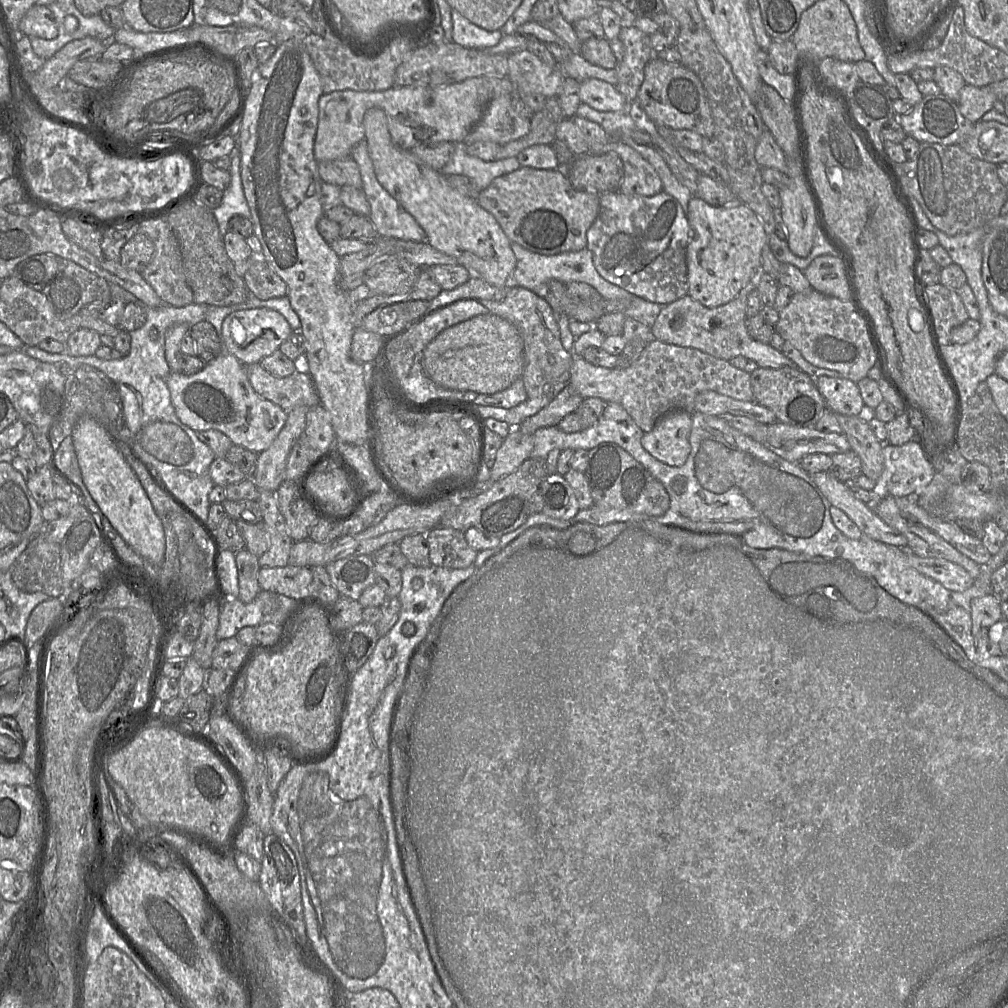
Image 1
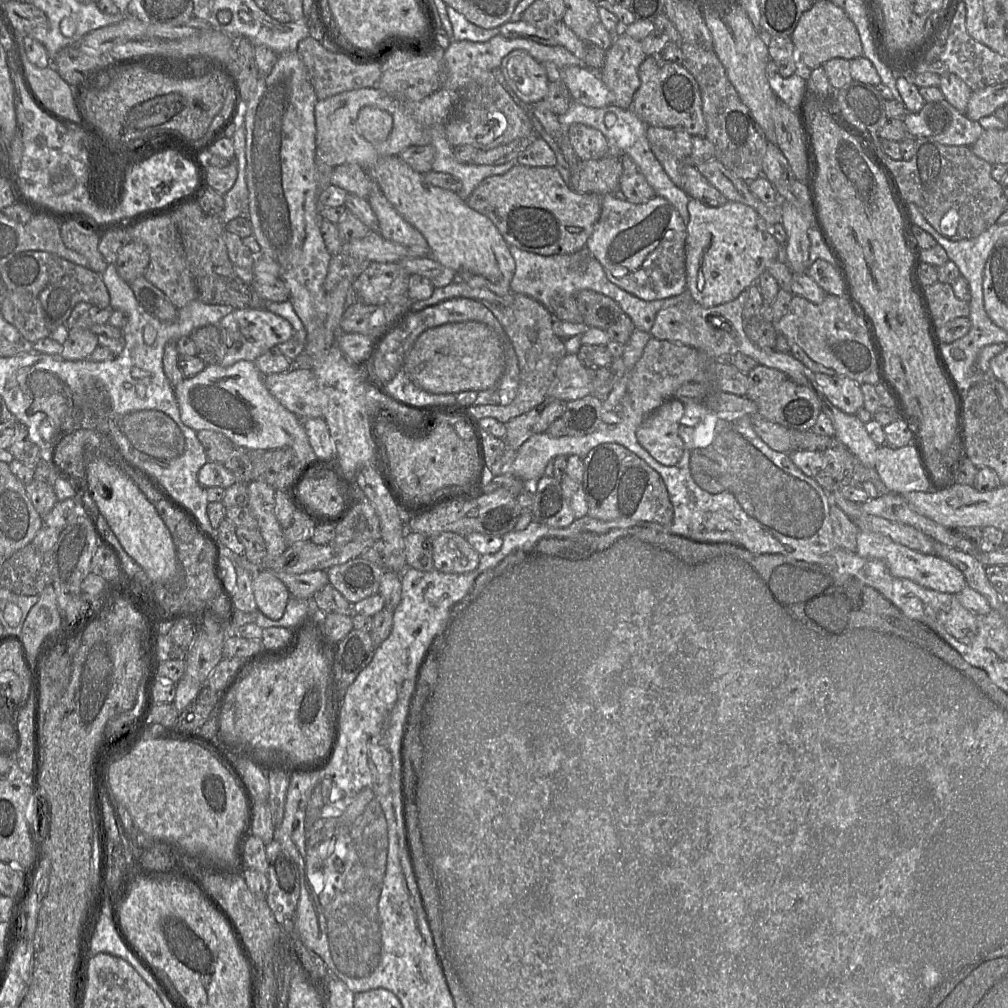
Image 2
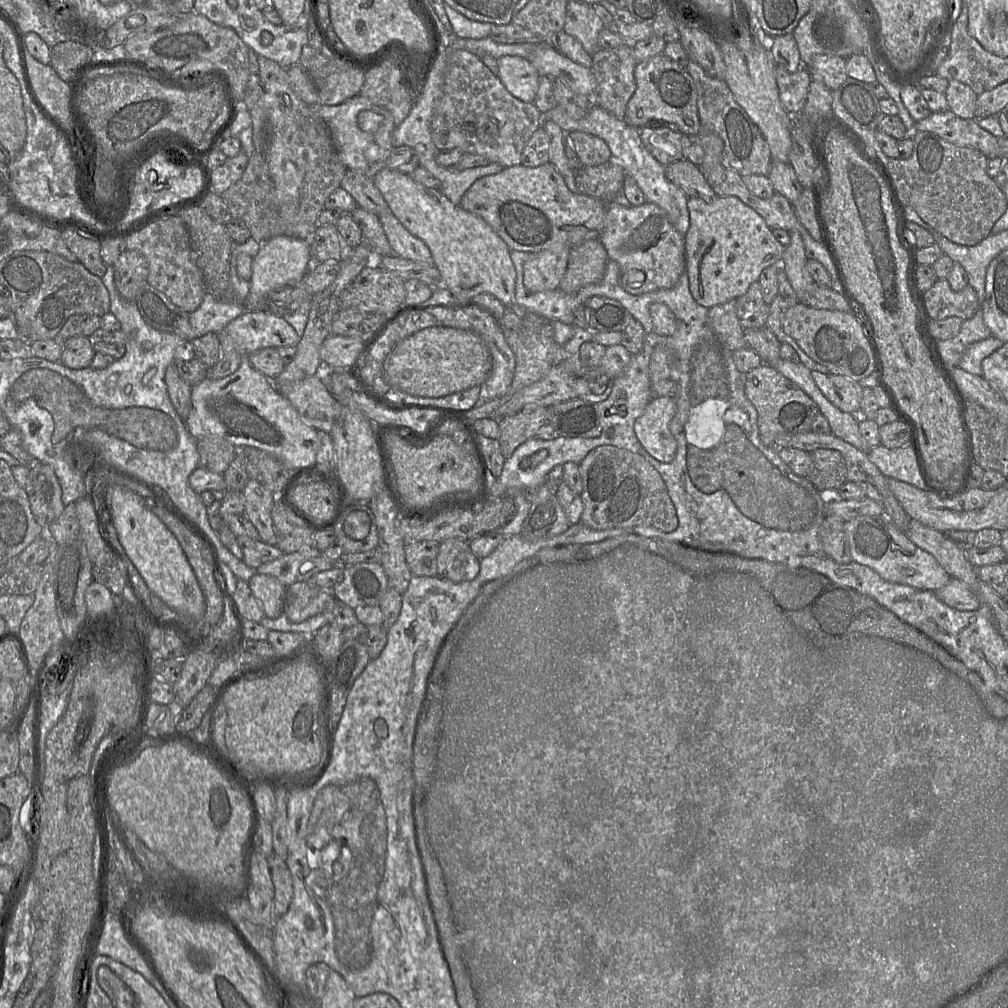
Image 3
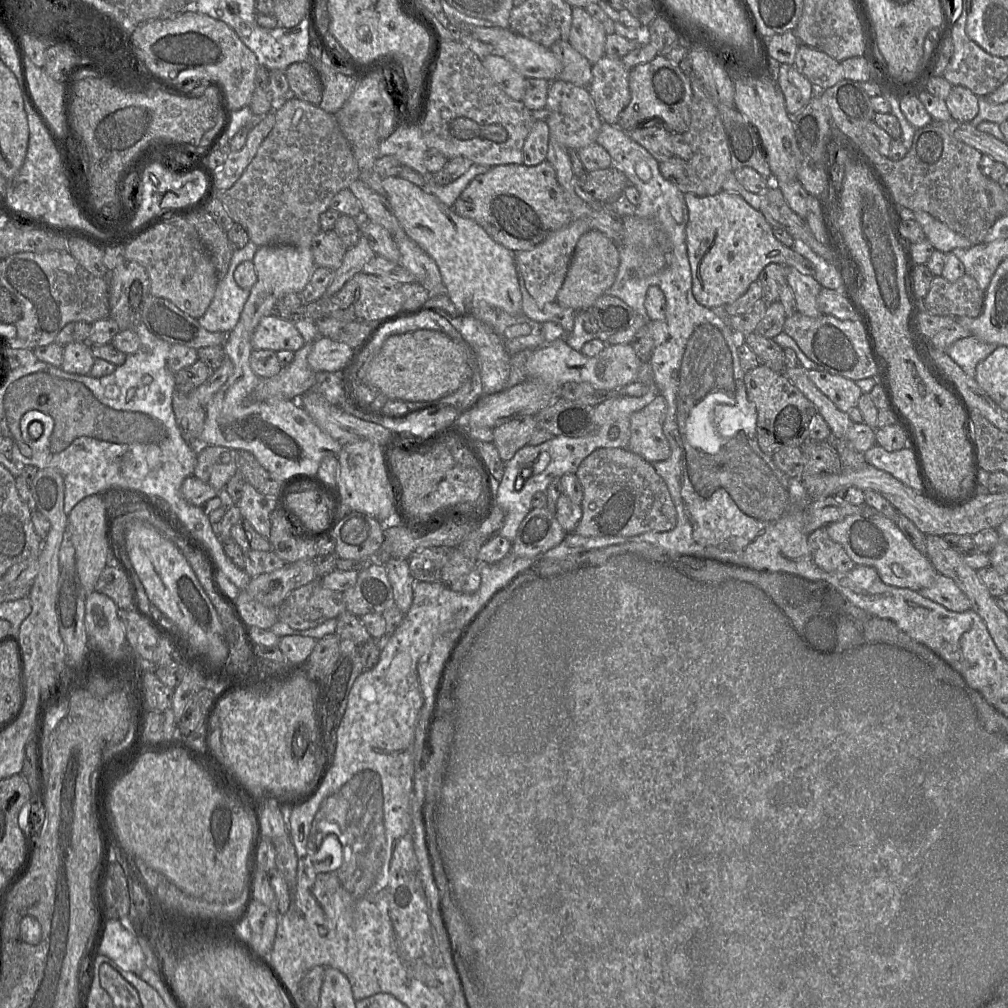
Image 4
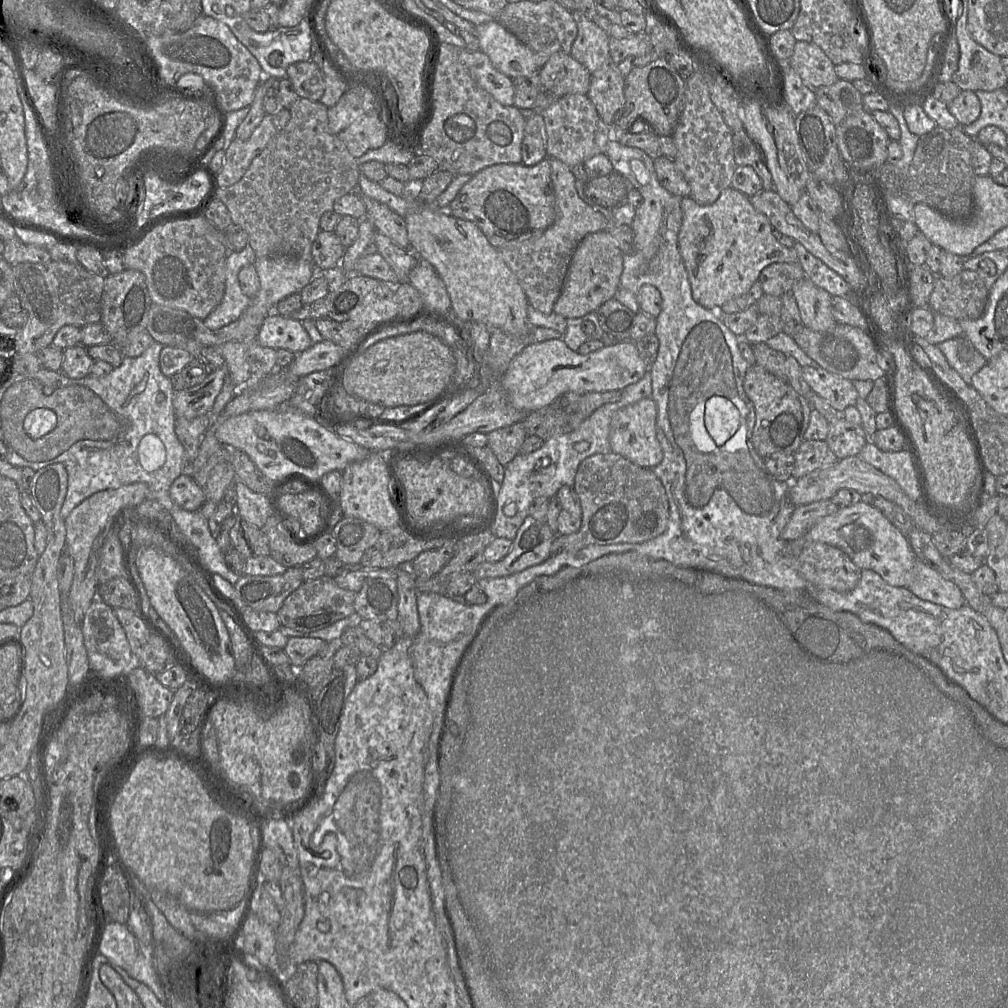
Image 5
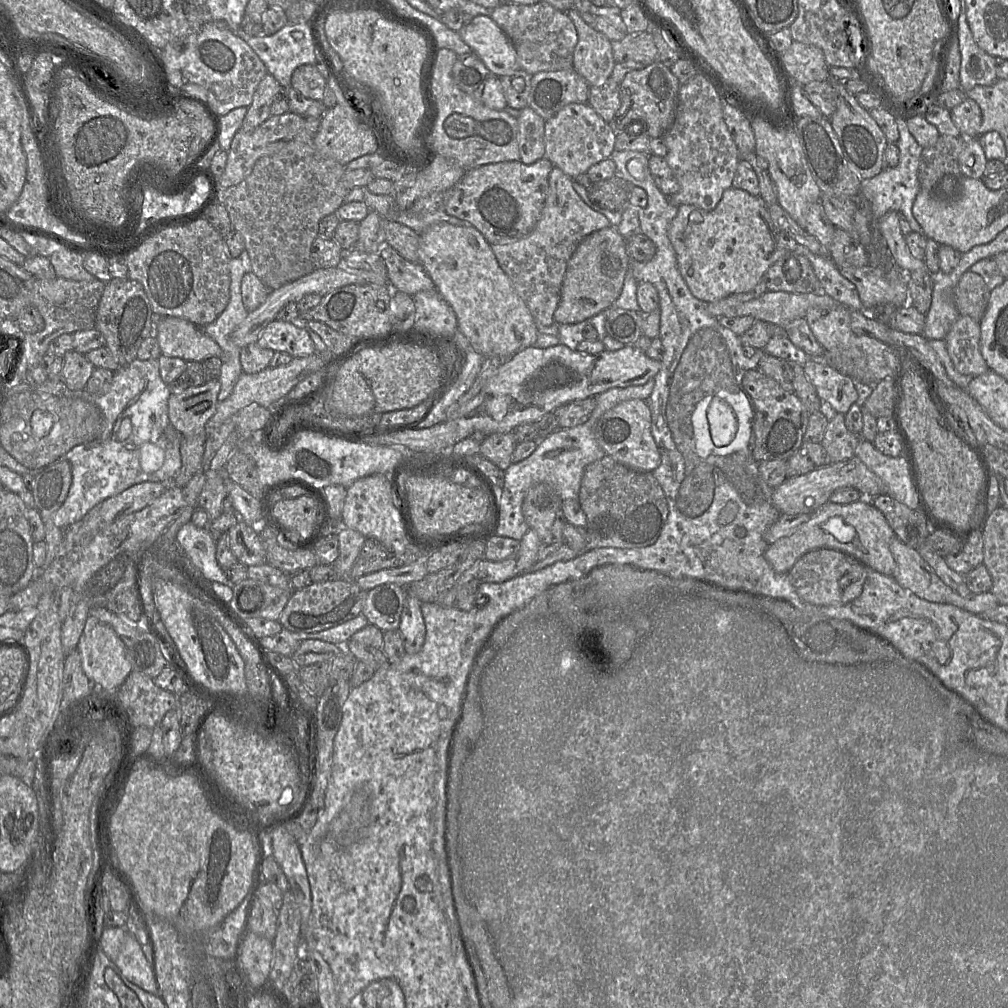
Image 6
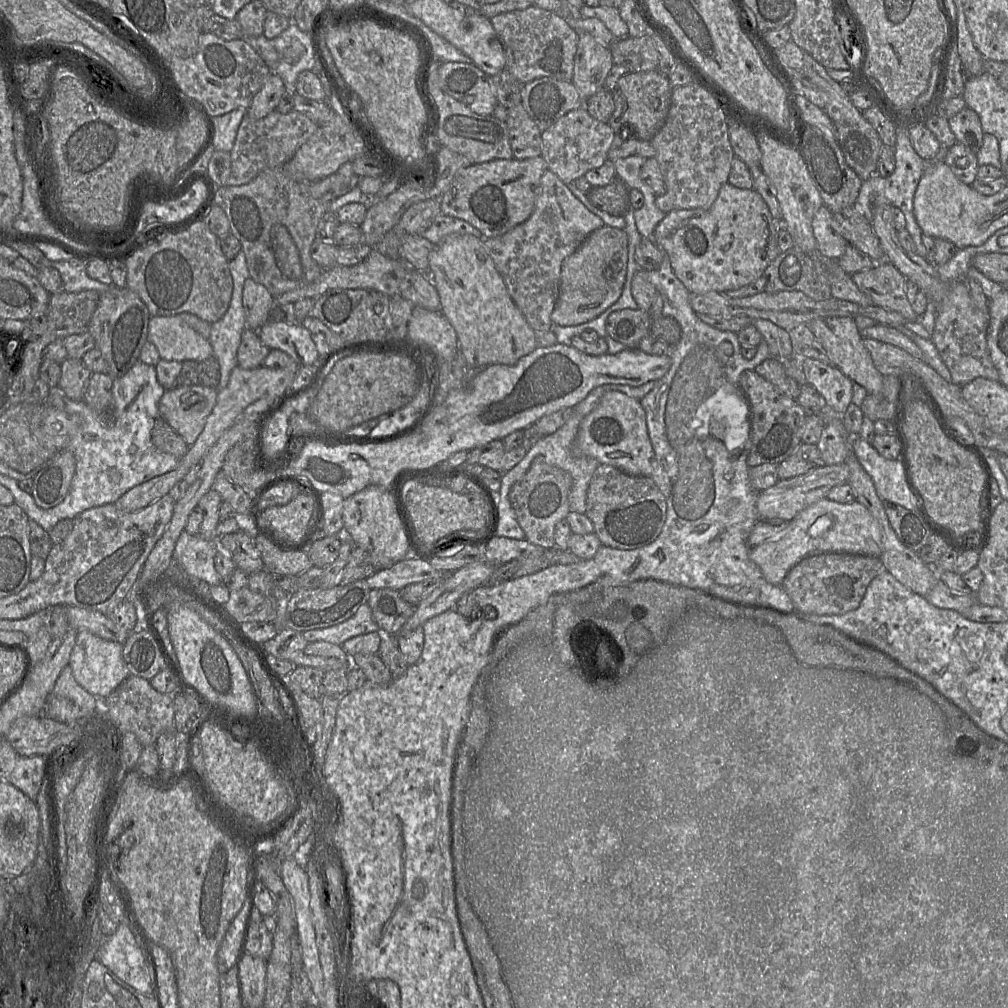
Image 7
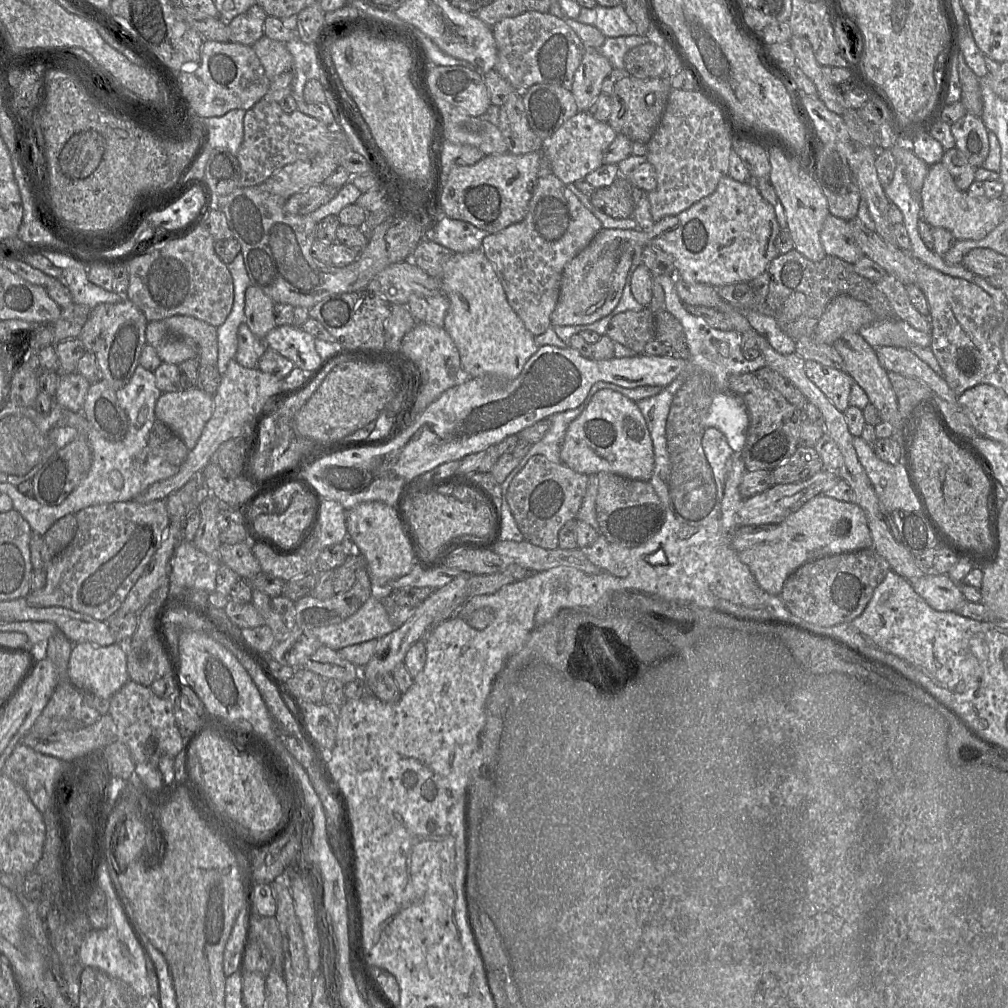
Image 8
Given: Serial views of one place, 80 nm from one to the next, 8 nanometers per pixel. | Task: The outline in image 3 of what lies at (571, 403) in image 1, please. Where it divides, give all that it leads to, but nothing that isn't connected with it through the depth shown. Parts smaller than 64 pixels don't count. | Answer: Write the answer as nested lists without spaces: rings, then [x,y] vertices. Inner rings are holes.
[[[549,407],[525,409],[499,421],[498,441],[503,456],[507,459],[526,440],[536,436],[538,430],[549,422]]]

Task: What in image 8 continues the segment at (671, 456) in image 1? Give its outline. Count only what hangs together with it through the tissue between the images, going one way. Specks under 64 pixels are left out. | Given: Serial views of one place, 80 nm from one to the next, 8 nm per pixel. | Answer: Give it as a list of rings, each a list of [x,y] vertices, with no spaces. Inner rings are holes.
[[[611,389],[596,392],[587,407],[568,426],[560,451],[561,462],[585,475],[610,472],[649,481],[655,467],[654,449],[646,421],[636,403]]]

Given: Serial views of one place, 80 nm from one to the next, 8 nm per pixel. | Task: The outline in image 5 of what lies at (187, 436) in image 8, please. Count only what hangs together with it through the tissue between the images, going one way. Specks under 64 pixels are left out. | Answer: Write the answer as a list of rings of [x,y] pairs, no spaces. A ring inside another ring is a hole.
[[[223,366],[210,373],[201,383],[189,389],[177,391],[173,397],[176,417],[193,419],[210,414],[215,400],[226,380],[227,368]]]

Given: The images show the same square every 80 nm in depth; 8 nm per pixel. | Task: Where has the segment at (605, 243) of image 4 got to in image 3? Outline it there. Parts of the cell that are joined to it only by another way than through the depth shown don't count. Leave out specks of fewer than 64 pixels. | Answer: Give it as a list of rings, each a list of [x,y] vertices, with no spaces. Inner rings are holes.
[[[598,237],[590,238],[570,250],[566,273],[559,289],[567,294],[602,280],[608,255]]]

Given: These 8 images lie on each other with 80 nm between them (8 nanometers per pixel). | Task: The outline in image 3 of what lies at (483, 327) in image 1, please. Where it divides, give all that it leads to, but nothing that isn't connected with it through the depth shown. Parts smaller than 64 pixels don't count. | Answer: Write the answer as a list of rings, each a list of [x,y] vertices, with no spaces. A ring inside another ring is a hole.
[[[445,326],[429,327],[405,338],[384,362],[391,388],[418,397],[439,398],[481,386],[492,369],[488,348],[475,333]]]

